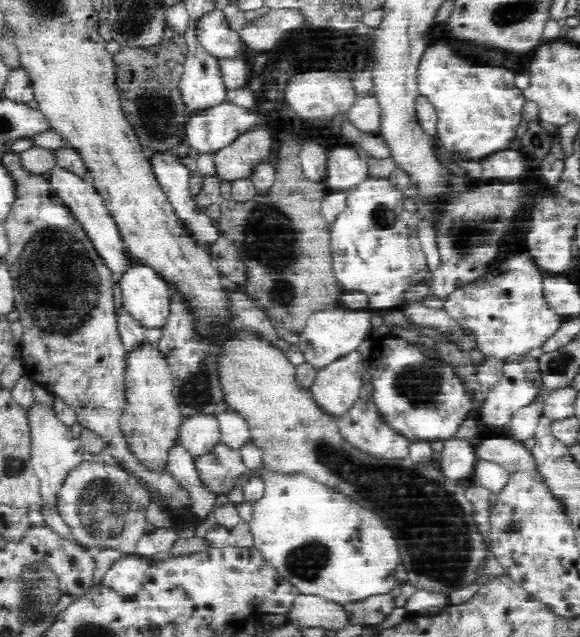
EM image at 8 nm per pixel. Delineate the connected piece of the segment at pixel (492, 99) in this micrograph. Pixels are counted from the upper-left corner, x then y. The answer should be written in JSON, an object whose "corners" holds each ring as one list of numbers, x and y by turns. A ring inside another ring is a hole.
{"corners":[[446,42,428,46,417,71,417,86,419,94,426,96,435,107,437,126,434,137,440,149,463,163,480,163,488,155,512,147,512,141,517,141,516,129,522,119,521,111,525,101,523,93,514,85,514,75,514,71,502,67,472,65,472,61,456,55]]}

